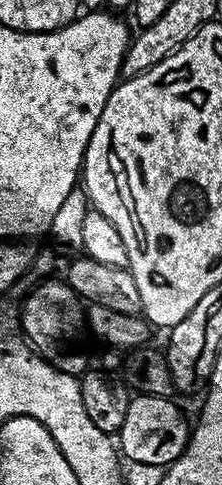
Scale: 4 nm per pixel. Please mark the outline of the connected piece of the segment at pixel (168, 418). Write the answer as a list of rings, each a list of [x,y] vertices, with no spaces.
[[[143,393],[131,396],[128,415],[124,415],[124,423],[116,434],[116,445],[123,458],[168,467],[186,449],[191,432],[191,426],[188,421],[186,425],[186,417],[178,410],[174,399]]]

